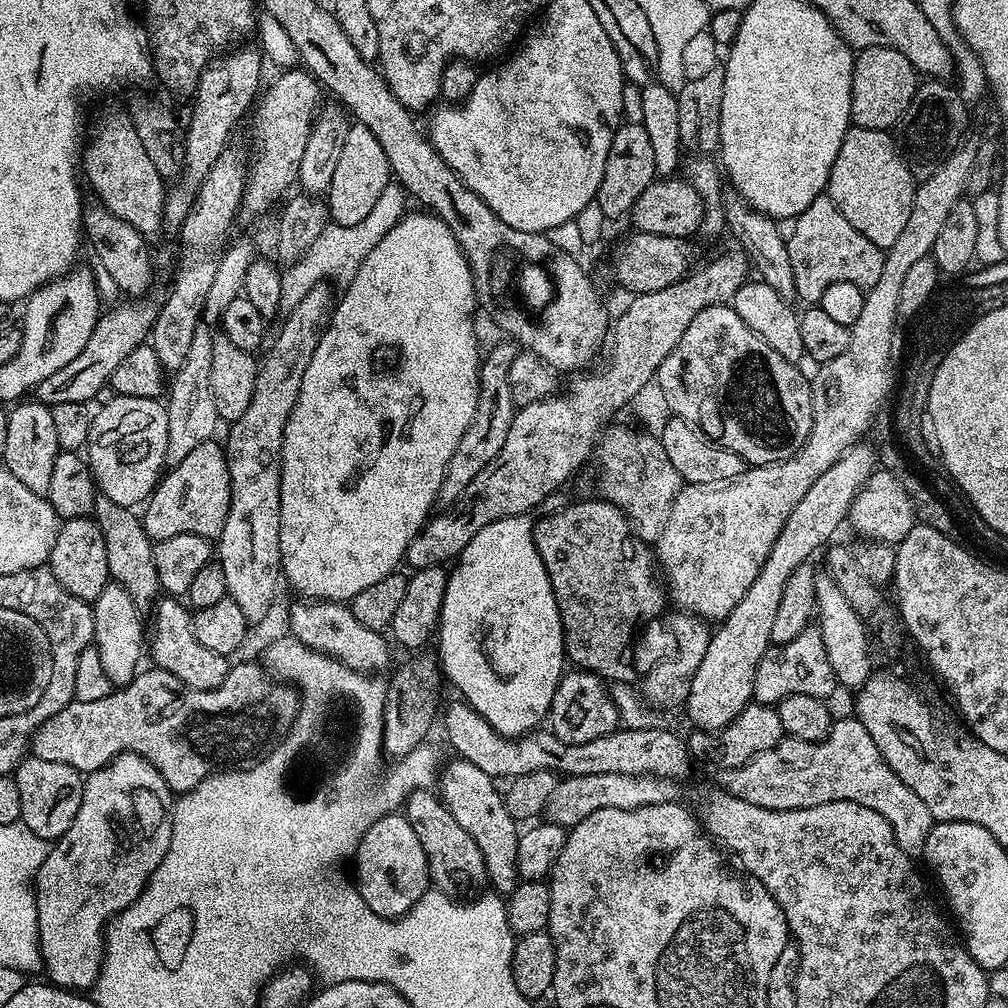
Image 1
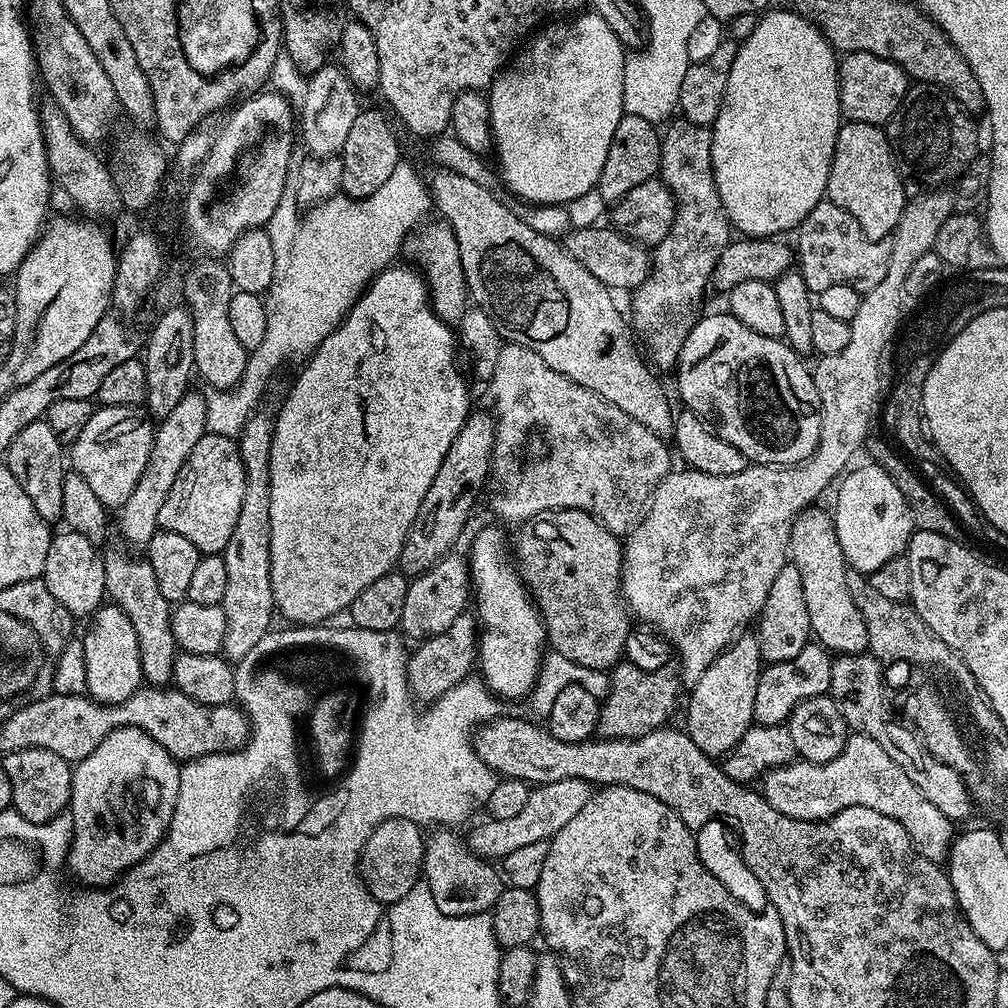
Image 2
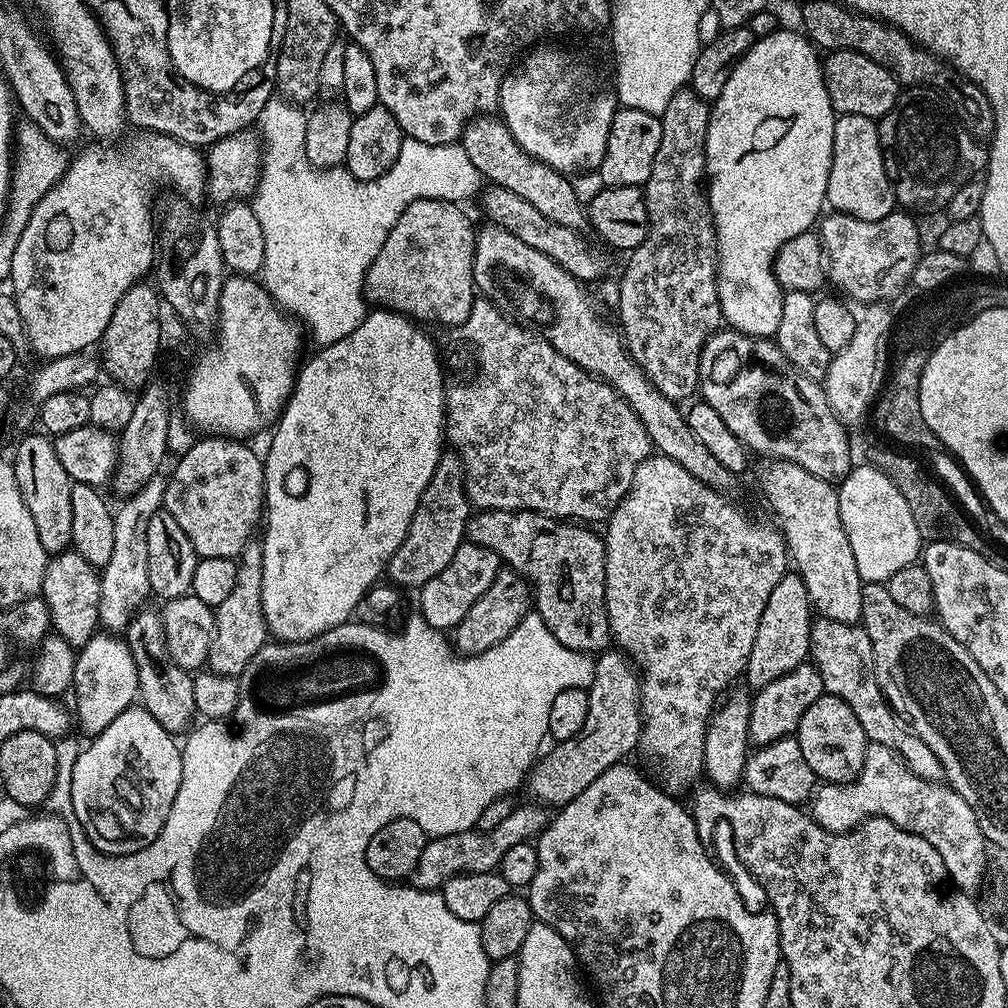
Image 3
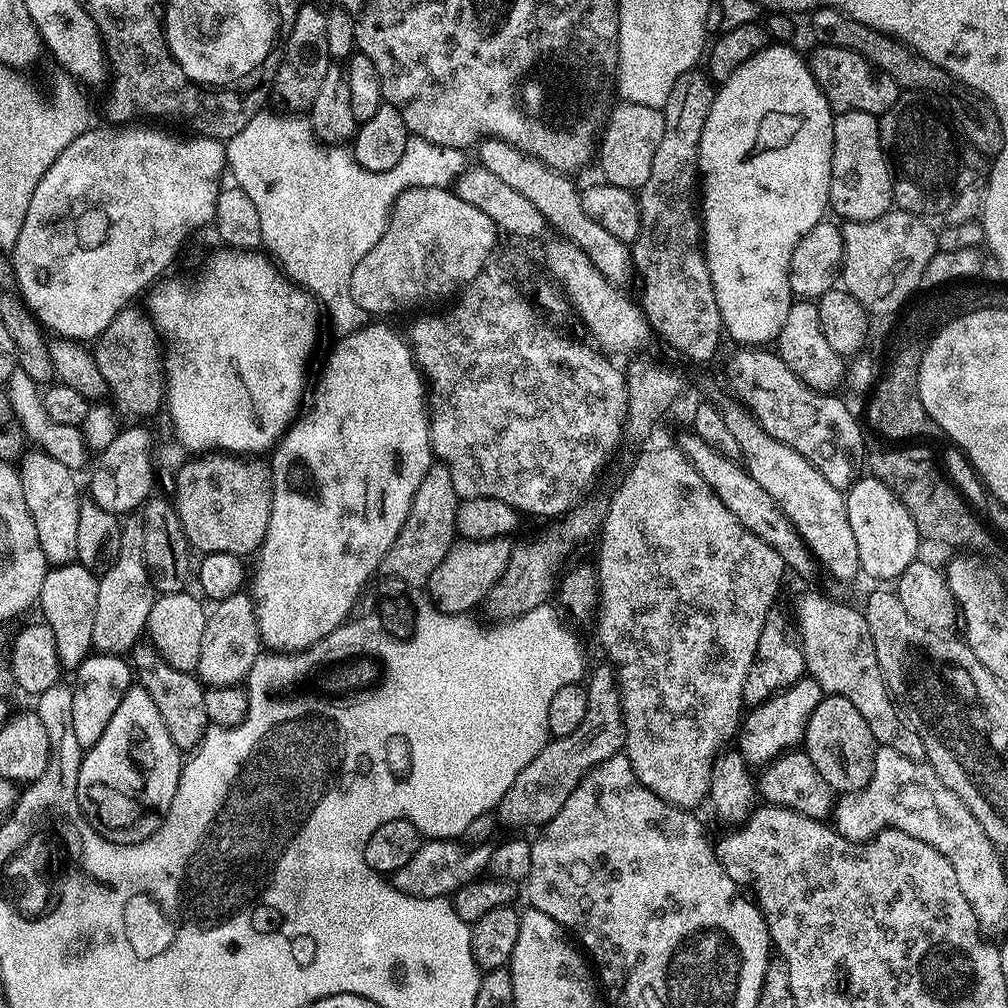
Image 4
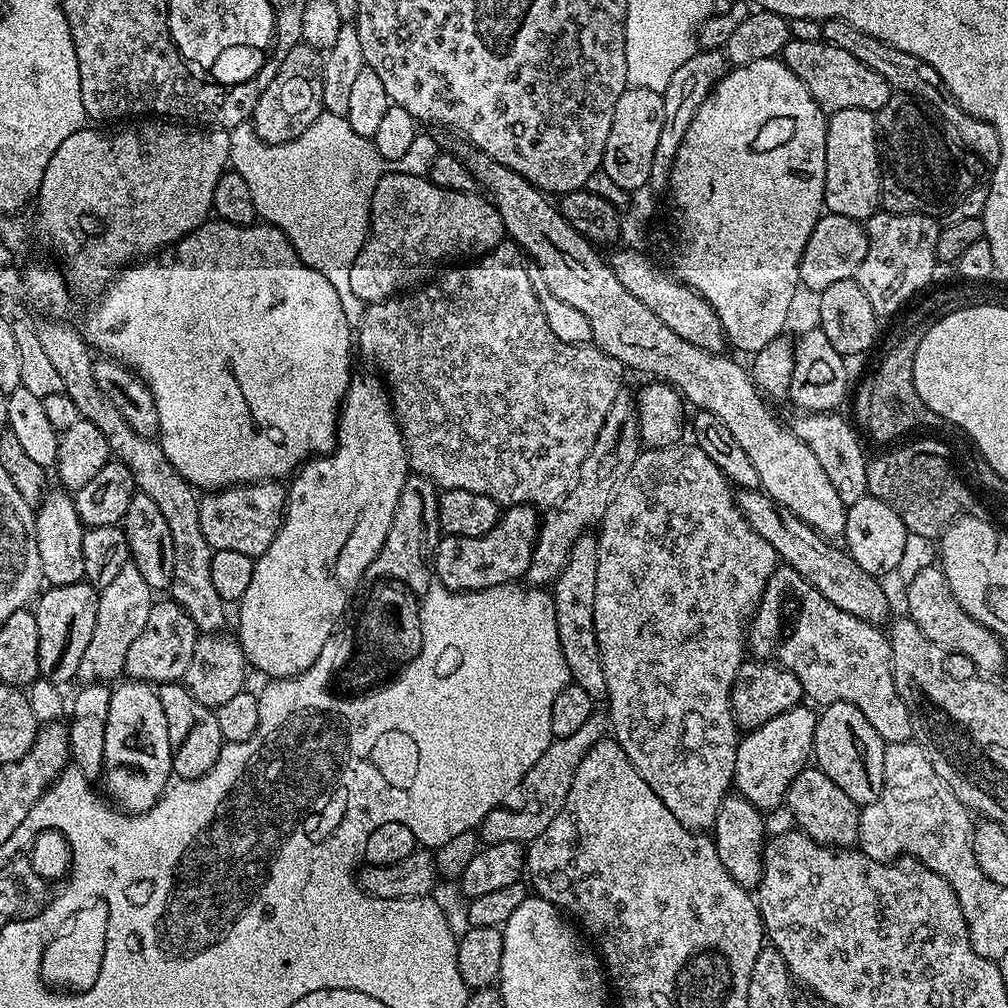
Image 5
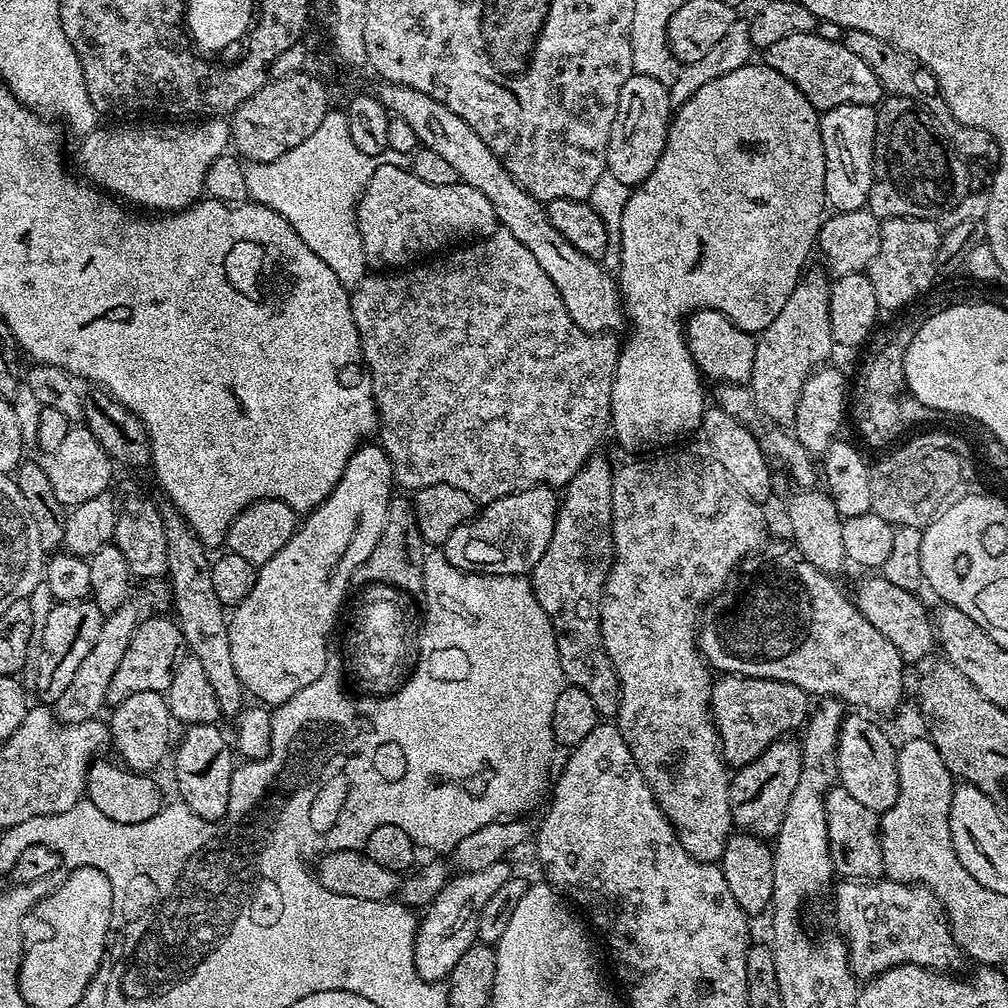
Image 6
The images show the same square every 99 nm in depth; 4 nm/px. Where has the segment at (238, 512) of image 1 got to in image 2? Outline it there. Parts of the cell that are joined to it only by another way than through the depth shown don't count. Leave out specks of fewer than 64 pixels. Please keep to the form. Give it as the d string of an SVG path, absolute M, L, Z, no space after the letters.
M253 414L238 437L240 457L246 470L246 494L242 497L242 514L238 514L238 526L234 526L234 534L230 534L230 542L222 553L226 562L226 594L222 605L226 614L226 638L222 652L232 662L246 658L246 654L250 654L250 650L254 650L257 642L270 631L276 606L270 586L270 446L274 420L271 415L260 415Z

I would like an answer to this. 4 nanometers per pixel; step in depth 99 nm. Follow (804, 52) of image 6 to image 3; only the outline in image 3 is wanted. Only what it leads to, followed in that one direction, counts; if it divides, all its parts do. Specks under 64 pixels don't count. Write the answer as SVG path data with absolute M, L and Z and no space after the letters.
M854 50L828 52L823 57L822 67L832 109L839 115L862 114L862 118L878 122L891 108L896 107L896 101L902 95L902 85L893 72L866 58L866 54L858 54Z

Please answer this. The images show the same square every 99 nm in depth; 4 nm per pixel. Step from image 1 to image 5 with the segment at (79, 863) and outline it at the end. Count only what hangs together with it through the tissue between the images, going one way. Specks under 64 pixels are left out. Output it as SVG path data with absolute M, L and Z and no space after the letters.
M142 680L117 683L112 688L110 714L106 718L102 784L125 813L139 814L149 812L163 797L170 784L168 776L172 775L170 734L166 734L166 714L162 714L156 688Z

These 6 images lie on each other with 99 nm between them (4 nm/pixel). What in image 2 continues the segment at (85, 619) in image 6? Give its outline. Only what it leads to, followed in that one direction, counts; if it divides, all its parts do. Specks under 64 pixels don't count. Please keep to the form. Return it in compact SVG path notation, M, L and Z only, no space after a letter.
M61 530L53 535L50 550L46 550L46 566L42 579L50 594L54 594L57 602L73 617L91 617L105 603L106 574L101 549L77 532Z

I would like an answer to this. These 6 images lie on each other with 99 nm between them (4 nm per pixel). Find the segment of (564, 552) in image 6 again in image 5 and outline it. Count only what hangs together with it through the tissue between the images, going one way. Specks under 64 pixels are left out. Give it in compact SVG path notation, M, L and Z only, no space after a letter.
M592 534L580 536L578 542L574 542L574 546L570 550L570 558L551 585L550 591L558 622L558 642L562 646L562 658L566 658L571 683L582 686L582 690L586 690L586 694L590 694L592 701L600 702L607 697L608 691L592 621L594 582L598 566L596 542L597 537Z

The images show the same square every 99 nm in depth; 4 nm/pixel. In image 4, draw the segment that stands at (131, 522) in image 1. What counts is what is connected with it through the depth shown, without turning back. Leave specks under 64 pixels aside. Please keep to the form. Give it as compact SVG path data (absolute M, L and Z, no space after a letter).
M147 642L137 643L132 649L130 663L139 687L146 689L154 700L154 706L158 706L158 714L162 714L174 746L181 750L195 750L210 727L206 718L205 685L193 673L174 670L174 666L163 660Z

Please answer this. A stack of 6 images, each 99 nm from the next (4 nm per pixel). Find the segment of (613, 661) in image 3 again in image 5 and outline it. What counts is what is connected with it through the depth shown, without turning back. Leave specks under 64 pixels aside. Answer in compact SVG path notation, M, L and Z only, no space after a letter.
M596 710L590 718L586 718L586 723L574 734L561 736L553 739L552 745L530 766L530 770L524 775L524 784L532 784L532 792L536 797L532 804L536 808L508 808L509 806L497 806L486 814L486 818L478 825L478 835L485 845L497 844L498 842L518 842L527 845L538 838L550 822L562 810L566 802L566 794L570 794L570 782L574 782L574 774L578 770L578 762L594 746L594 742L605 739L610 732L610 720L603 711Z

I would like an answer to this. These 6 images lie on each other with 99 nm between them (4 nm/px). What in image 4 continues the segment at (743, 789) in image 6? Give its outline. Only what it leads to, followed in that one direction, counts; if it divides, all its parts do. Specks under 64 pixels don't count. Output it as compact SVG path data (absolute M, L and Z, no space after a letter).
M805 678L794 682L794 686L784 688L778 695L771 696L765 704L755 705L741 719L738 733L738 751L744 755L745 762L749 766L767 766L776 757L795 749L804 739L810 714L814 714L818 702L822 702L825 695L822 686L816 680Z

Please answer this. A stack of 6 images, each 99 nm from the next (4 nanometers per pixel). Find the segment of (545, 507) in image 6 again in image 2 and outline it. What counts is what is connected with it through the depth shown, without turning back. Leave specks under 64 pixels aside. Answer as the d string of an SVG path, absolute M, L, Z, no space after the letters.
M449 554L429 570L415 577L406 590L406 603L402 605L399 631L405 637L413 636L413 641L423 642L429 636L450 630L456 619L465 615L470 604L470 564L457 554Z

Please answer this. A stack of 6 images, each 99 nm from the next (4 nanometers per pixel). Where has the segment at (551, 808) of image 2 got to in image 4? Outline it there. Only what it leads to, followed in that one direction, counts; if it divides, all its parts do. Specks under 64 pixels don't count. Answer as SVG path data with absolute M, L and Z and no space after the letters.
M425 839L420 848L406 862L406 866L398 866L396 872L391 873L390 883L402 894L420 899L438 899L451 897L462 886L471 884L481 875L480 872L489 867L492 862L493 845L491 843L478 844L468 849L463 843L451 840Z

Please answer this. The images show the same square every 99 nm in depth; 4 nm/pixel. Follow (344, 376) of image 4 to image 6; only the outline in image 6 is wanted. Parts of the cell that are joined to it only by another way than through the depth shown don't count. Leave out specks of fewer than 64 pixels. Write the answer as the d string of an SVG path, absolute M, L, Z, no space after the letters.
M379 443L361 444L350 462L346 462L346 470L331 494L299 521L290 542L286 542L270 562L259 565L254 590L250 590L250 594L231 609L228 622L230 658L234 658L234 670L241 684L260 699L257 701L261 705L284 704L294 698L298 690L322 678L330 662L328 635L332 632L332 623L344 604L344 595L350 592L354 570L370 558L370 550L374 550L374 546L378 546L378 538L382 538L386 510L393 495L390 458Z

